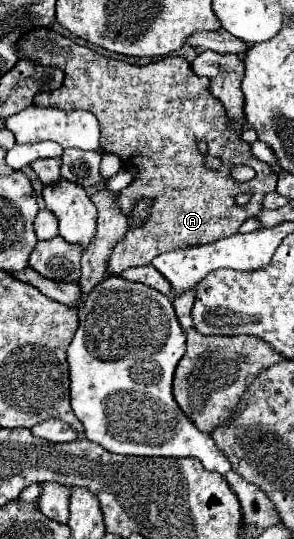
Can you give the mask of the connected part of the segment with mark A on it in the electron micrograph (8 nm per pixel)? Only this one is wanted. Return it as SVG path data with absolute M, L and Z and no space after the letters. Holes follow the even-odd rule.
M50 27L26 31L16 43L16 53L18 59L60 67L64 71L60 89L34 95L36 107L92 111L100 123L100 153L118 155L122 165L136 167L132 183L116 195L118 209L128 221L132 219L136 203L154 199L146 221L140 227L128 225L126 237L114 245L108 259L110 275L120 275L128 267L148 265L156 255L178 247L214 243L234 235L246 219L262 209L264 195L276 191L278 175L268 163L258 161L250 153L250 143L240 137L246 121L242 119L228 127L230 119L222 101L210 95L210 79L194 75L184 57L166 57L148 65L130 65L98 55L98 51L78 45L74 39ZM200 141L206 141L206 153L210 157L222 161L218 169L206 165L206 155L198 149ZM242 163L256 171L252 181L238 183L230 177L230 169ZM238 193L252 193L250 205L234 205Z

